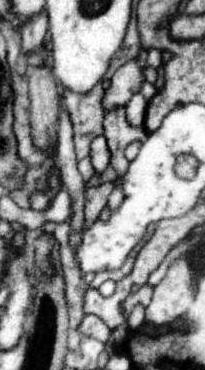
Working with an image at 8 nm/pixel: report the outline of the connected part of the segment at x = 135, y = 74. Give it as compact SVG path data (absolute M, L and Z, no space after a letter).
M129 60L123 64L111 78L111 86L105 92L103 104L105 108L115 108L115 106L125 106L133 94L141 90L141 84L145 82L143 68L139 66L137 60Z

